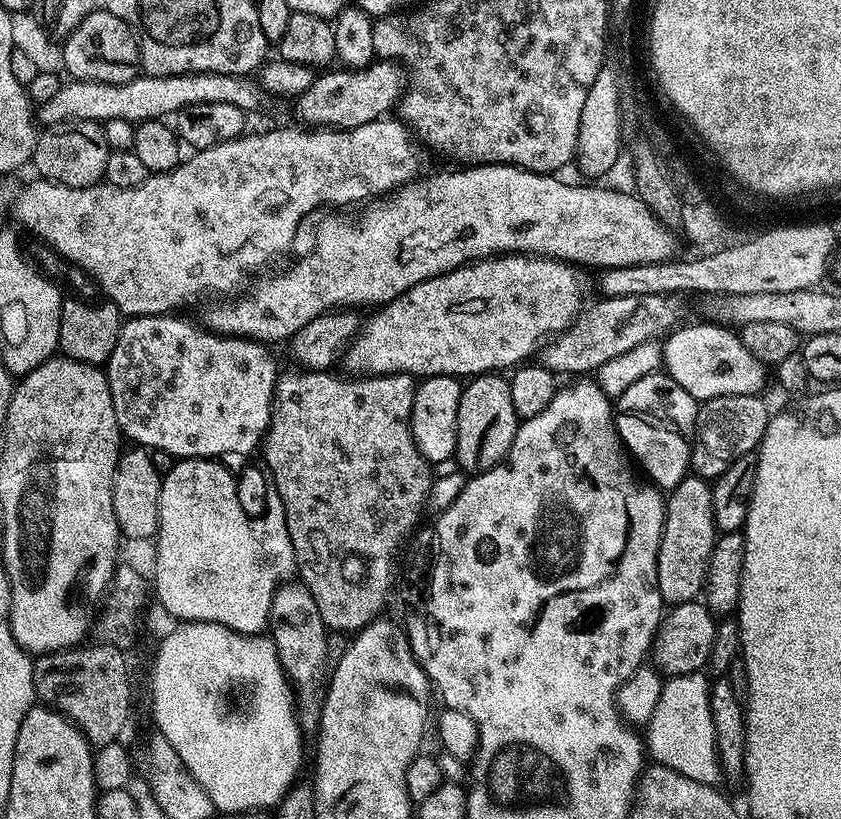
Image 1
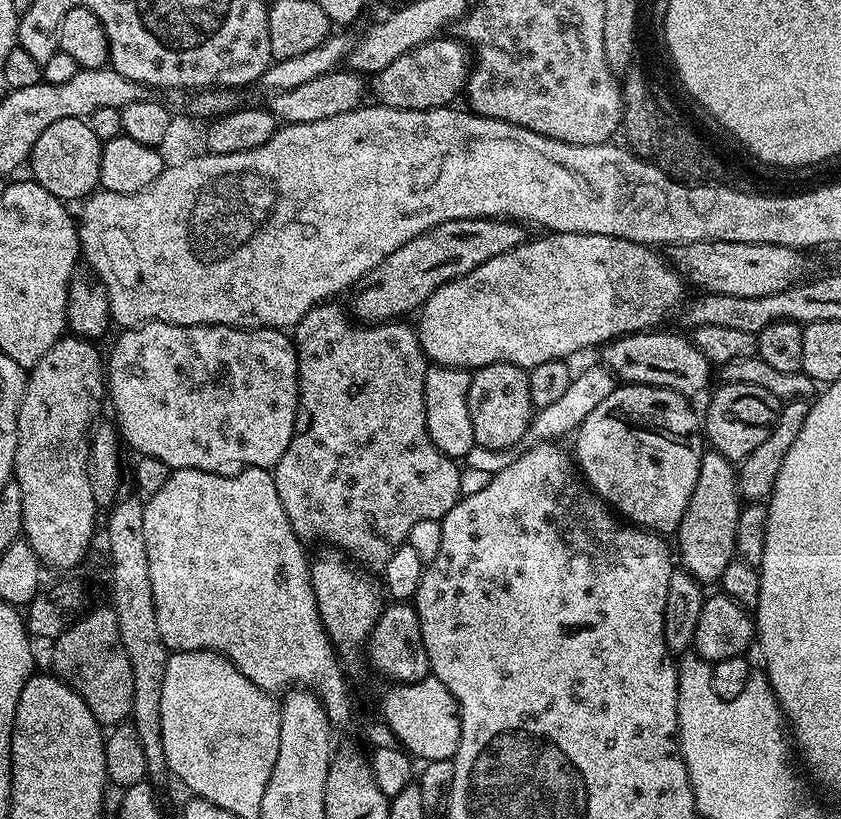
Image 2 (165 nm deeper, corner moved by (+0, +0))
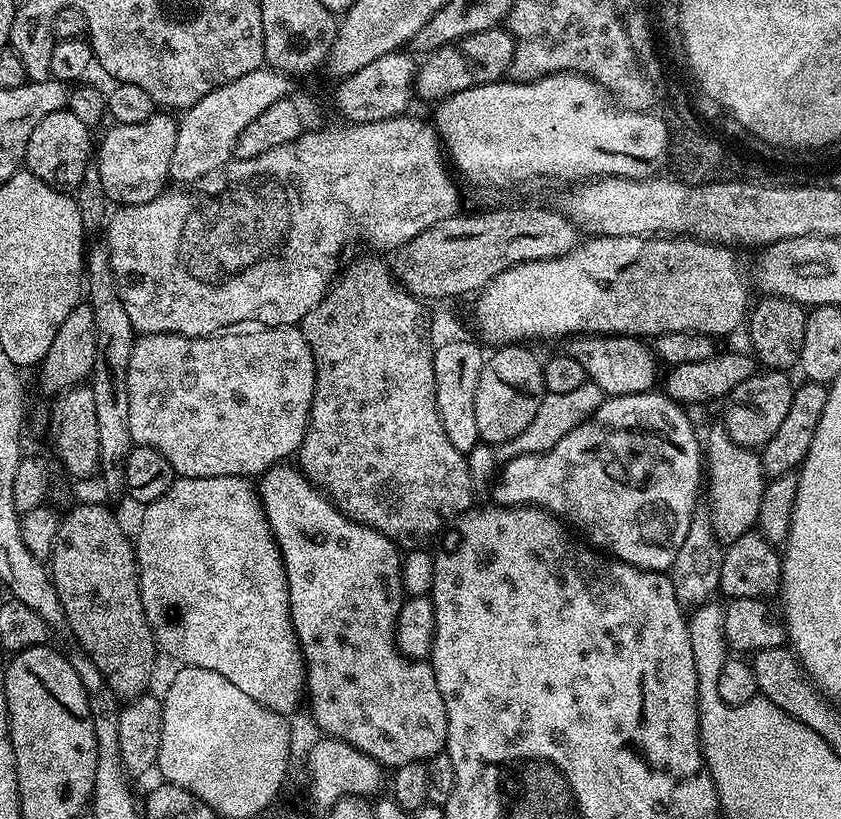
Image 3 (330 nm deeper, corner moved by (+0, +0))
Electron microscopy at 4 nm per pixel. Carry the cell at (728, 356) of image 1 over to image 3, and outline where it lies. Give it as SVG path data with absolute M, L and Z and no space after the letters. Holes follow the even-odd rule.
M577 334L563 341L563 355L574 358L574 362L586 370L589 381L597 384L609 396L633 396L639 392L651 392L657 387L657 357L648 348L643 339L635 336L618 336L615 334Z

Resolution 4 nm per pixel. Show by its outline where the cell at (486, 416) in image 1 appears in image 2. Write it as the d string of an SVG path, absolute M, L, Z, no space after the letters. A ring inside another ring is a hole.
M487 364L472 372L470 394L470 426L474 426L474 438L478 446L486 446L486 450L512 450L520 439L528 436L528 427L532 425L534 409L528 386L528 372L516 364Z

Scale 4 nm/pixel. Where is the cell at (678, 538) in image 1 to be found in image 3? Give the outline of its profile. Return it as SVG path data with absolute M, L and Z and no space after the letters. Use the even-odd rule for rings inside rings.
M716 422L708 432L708 444L706 440L706 466L710 468L710 515L716 535L721 541L731 542L753 531L757 527L756 519L766 483L759 455L734 442L723 423Z

